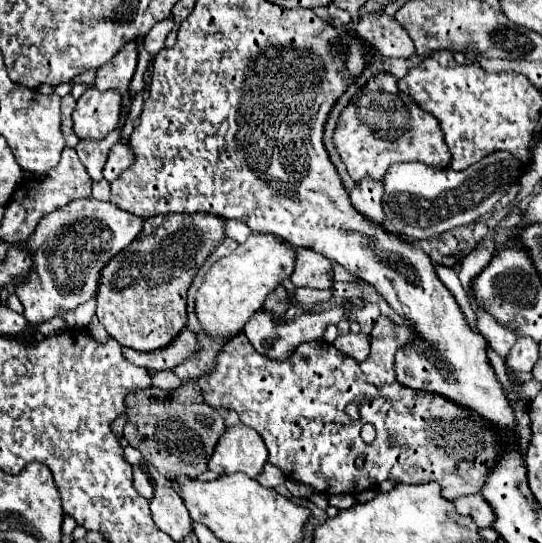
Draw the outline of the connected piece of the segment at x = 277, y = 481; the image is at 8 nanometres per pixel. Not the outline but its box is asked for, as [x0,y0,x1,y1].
[258,463,286,487]

